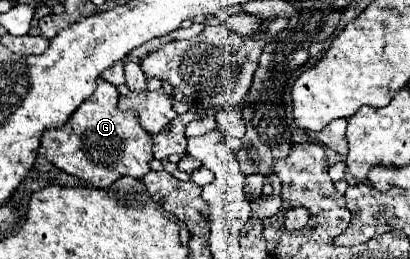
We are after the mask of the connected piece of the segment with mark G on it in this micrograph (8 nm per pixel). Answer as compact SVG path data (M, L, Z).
M98 78L98 86L78 110L58 130L44 130L42 148L46 158L60 170L74 174L96 188L110 188L124 176L144 178L150 172L154 140L148 130L140 126L134 110L122 112L118 108L118 90L114 84Z

